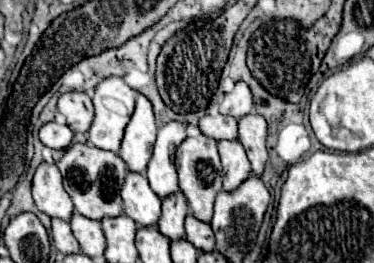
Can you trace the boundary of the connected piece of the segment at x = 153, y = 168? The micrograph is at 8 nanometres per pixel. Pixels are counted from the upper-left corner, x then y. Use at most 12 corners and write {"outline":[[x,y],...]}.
{"outline":[[186,124],[158,130],[146,178],[162,200],[178,192],[174,152]]}

